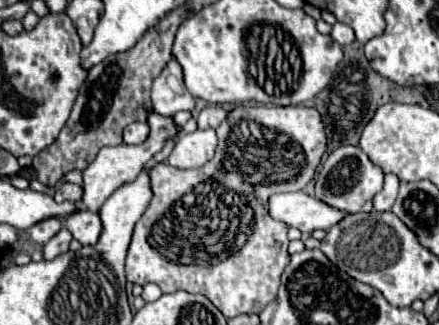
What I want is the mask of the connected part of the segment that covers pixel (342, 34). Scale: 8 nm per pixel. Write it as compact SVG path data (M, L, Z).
M335 23L335 25L333 25L333 31L331 31L331 37L333 37L339 45L347 45L347 43L353 43L353 41L355 41L355 33L353 33L351 27L347 27L345 23Z

